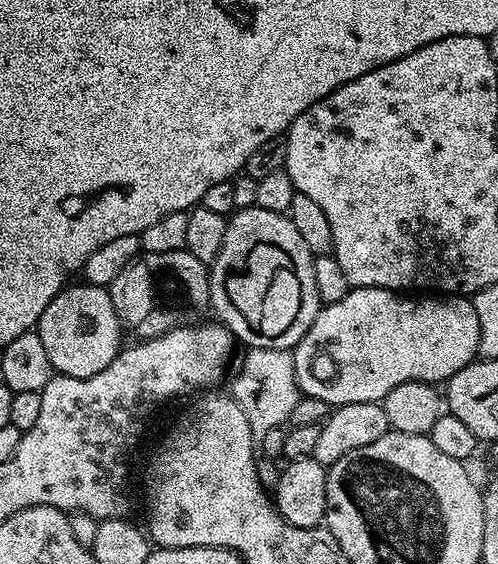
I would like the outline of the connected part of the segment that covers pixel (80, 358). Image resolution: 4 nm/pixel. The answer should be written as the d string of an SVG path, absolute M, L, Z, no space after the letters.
M88 282L70 283L43 310L36 333L43 338L47 358L51 358L54 373L71 378L91 378L99 370L107 370L123 347L123 325L115 314L108 287Z

